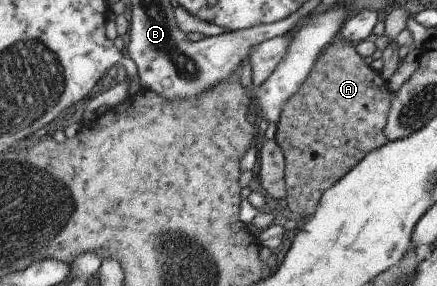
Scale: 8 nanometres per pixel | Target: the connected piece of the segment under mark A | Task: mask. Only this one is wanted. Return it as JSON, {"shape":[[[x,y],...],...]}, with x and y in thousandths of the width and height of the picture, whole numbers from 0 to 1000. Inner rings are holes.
{"shape":[[[769,129],[737,182],[735,206],[709,255],[707,280],[680,325],[680,343],[652,381],[641,441],[622,458],[652,528],[652,731],[661,752],[689,759],[725,741],[730,699],[757,654],[847,528],[867,521],[888,497],[876,465],[897,357],[888,283],[876,276],[870,252],[840,227],[835,203],[815,171],[815,154]]]}

